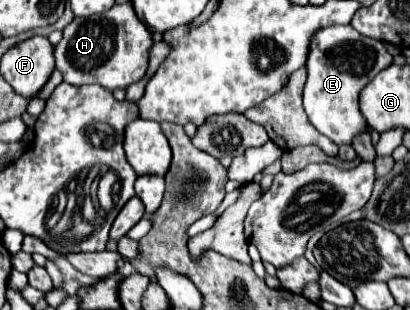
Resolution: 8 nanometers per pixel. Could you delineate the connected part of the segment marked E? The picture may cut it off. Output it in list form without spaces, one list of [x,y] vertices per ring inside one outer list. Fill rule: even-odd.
[[[330,26],[314,32],[306,58],[308,78],[304,84],[304,110],[318,132],[336,144],[352,144],[354,134],[366,130],[366,120],[358,110],[360,90],[384,68],[392,64],[392,56],[384,42],[362,36],[352,26]]]

